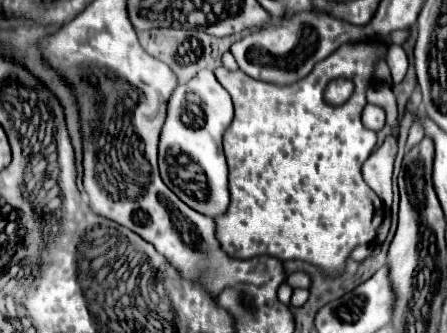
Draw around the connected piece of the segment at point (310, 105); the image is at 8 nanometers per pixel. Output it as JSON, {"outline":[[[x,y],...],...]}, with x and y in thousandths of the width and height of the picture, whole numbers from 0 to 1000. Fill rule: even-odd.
{"outline":[[[830,120],[830,126],[776,126],[767,132],[763,144],[754,144],[740,168],[732,168],[727,180],[718,180],[700,216],[691,216],[691,228],[655,246],[655,252],[611,252],[611,246],[588,246],[588,240],[570,240],[562,228],[553,228],[548,216],[539,210],[508,210],[508,204],[481,204],[481,228],[490,240],[494,258],[508,264],[508,276],[517,282],[521,294],[521,318],[526,318],[526,348],[521,348],[521,366],[512,372],[512,384],[503,390],[499,402],[499,450],[503,450],[503,468],[508,468],[508,492],[512,492],[512,577],[517,577],[517,613],[512,625],[494,643],[494,649],[481,649],[481,709],[499,745],[499,757],[517,775],[530,775],[530,781],[548,781],[548,775],[566,775],[566,769],[613,769],[631,784],[644,781],[676,781],[694,787],[694,793],[723,805],[727,817],[767,817],[772,805],[772,781],[781,775],[785,751],[803,733],[826,733],[839,721],[839,703],[843,703],[843,685],[848,673],[857,667],[857,607],[848,601],[848,589],[817,553],[812,529],[808,529],[808,498],[812,486],[826,474],[830,450],[839,444],[839,426],[843,426],[843,402],[821,390],[812,372],[808,372],[808,336],[821,312],[821,264],[830,264],[839,252],[839,198],[843,198],[843,180],[861,180],[861,162],[866,162],[866,138],[843,126],[843,120]],[[745,234],[781,234],[790,252],[794,252],[794,270],[785,282],[785,294],[763,312],[763,318],[740,318],[727,306],[723,294],[723,276],[732,264],[732,252],[745,240]]]}

